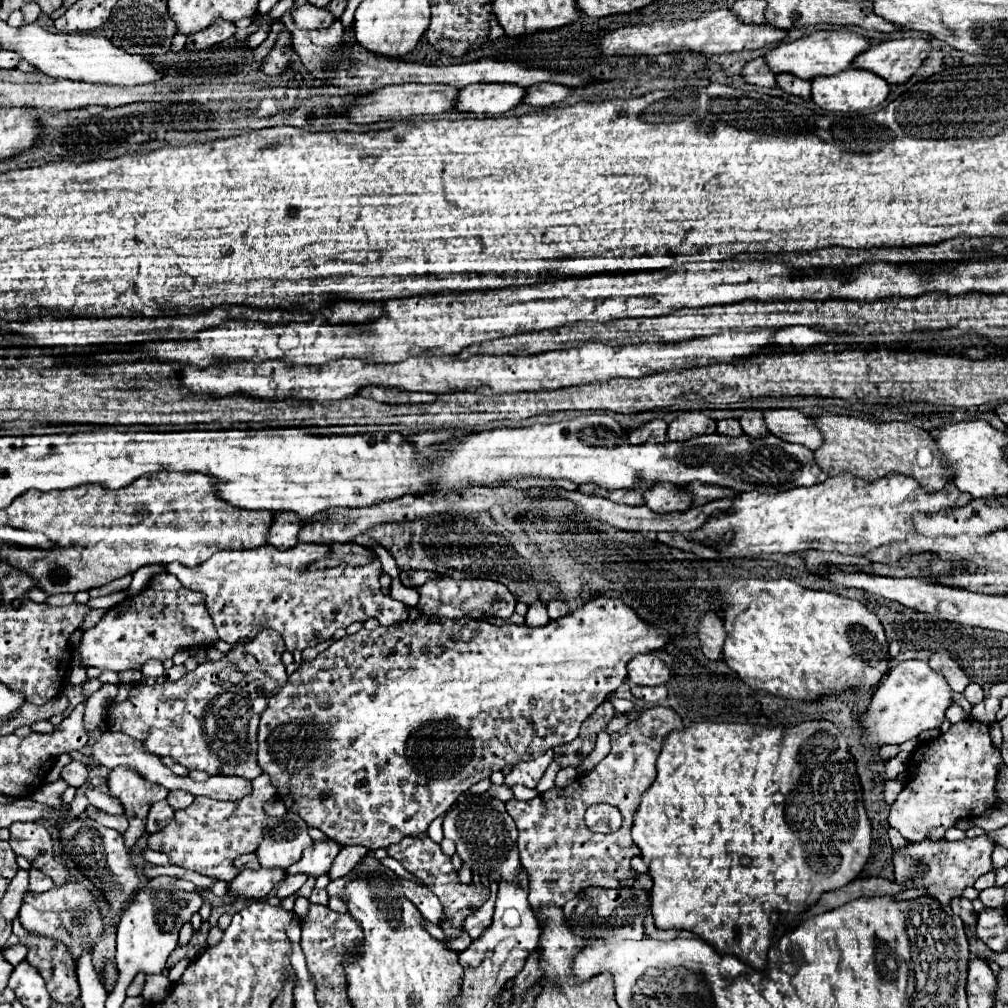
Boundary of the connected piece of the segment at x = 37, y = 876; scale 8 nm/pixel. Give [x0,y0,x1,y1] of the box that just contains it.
[28,869,54,893]

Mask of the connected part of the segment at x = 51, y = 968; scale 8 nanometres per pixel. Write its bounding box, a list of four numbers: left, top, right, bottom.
[28,933,80,1005]

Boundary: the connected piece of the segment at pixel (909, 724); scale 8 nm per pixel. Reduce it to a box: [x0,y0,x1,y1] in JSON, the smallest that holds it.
[860,661,952,749]

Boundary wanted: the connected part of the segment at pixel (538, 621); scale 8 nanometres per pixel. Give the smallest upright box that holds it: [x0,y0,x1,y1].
[526,601,548,627]

